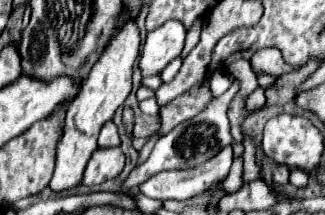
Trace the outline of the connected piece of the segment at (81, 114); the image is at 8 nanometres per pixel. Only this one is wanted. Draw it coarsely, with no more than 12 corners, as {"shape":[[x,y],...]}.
{"shape":[[136,19],[112,37],[66,109],[54,191],[82,181],[100,127],[132,89]]}

